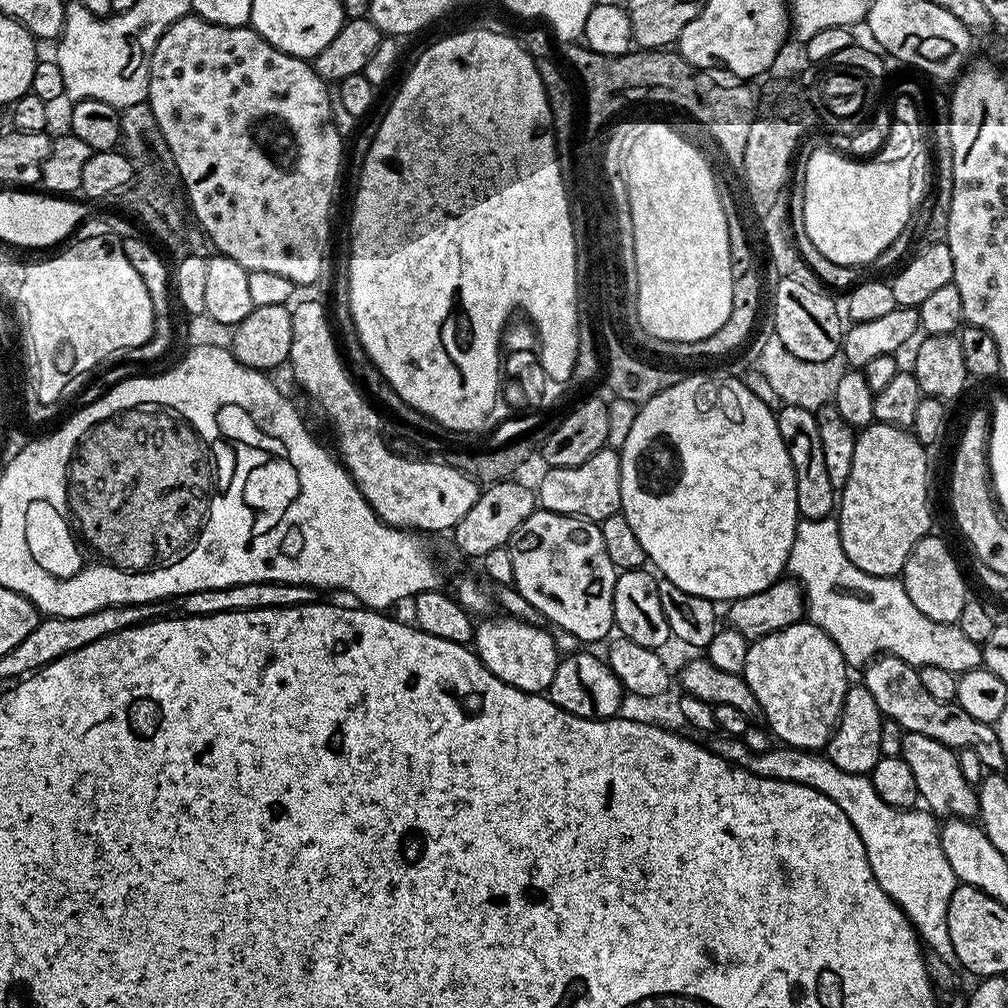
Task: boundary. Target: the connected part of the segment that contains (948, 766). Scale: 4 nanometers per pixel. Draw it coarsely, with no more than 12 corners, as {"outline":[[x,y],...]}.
{"outline":[[905,732],[900,755],[936,818],[971,821],[980,797],[953,749]]}

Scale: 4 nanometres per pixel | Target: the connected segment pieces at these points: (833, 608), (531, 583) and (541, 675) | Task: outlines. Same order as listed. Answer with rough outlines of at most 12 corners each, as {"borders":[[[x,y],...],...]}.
{"borders":[[[801,519],[787,571],[849,669],[881,654],[984,664],[959,623],[858,570],[835,519]],[[537,510],[506,547],[515,591],[580,642],[613,631],[599,523]],[[512,616],[474,628],[502,682],[543,693],[562,659],[547,627]]]}

